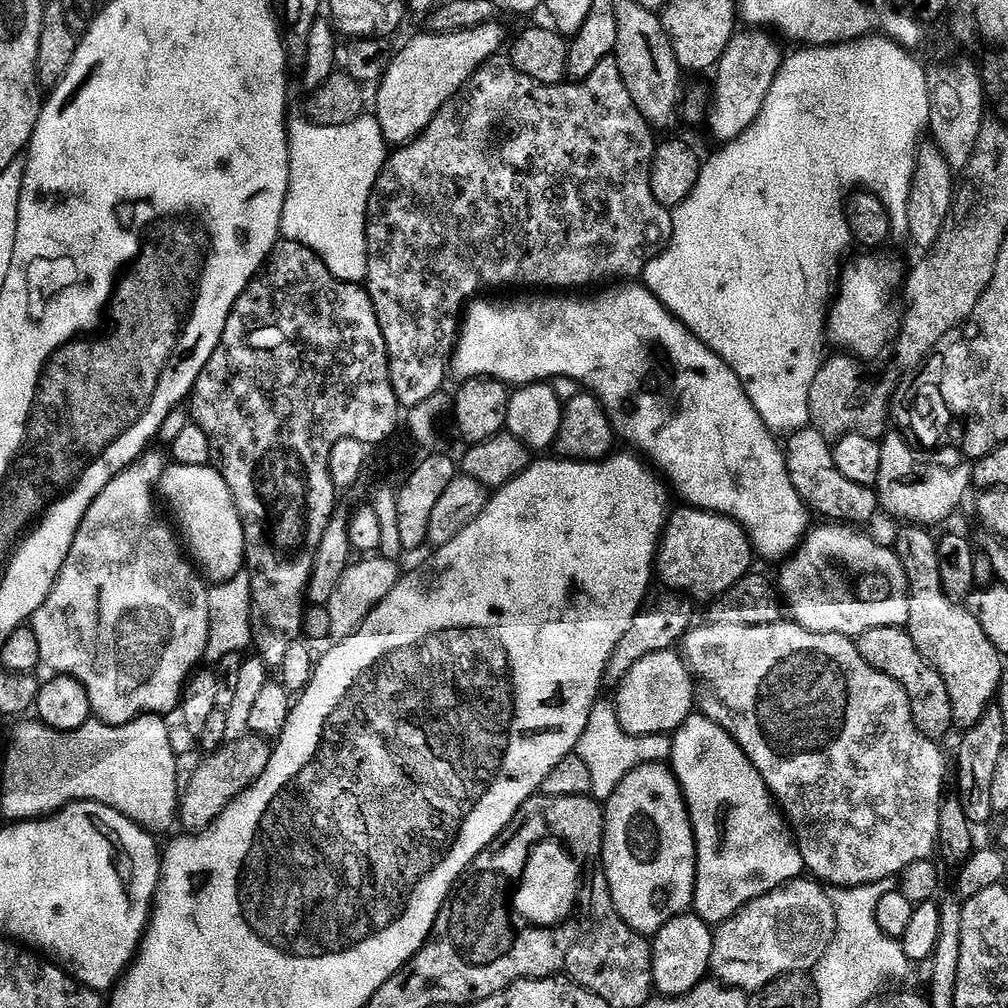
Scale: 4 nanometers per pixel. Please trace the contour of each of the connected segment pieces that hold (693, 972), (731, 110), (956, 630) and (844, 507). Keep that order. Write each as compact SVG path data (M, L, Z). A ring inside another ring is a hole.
M695 914L673 916L651 941L652 982L655 991L664 998L685 996L702 983L708 963L714 960L714 932Z
M733 35L728 51L715 73L716 113L712 116L712 132L720 142L735 140L755 122L760 106L764 103L764 93L778 68L774 53L759 52L760 44L754 37L740 35Z
M920 528L899 529L894 551L904 566L906 595L908 598L907 630L914 638L914 646L933 668L938 670L946 684L952 724L962 730L969 730L986 716L988 707L993 707L1000 691L1002 671L1001 653L988 641L980 621L971 611L960 609L957 603L948 599L940 585L940 560L936 557L937 541Z
M811 426L797 428L787 437L788 448L784 452L784 460L788 463L788 477L798 490L805 504L813 513L821 512L829 516L832 522L852 522L848 520L868 520L878 512L873 503L874 492L871 487L850 482L850 478L842 478L834 466L834 458L829 441L818 430ZM868 503L872 504L868 504ZM876 512L876 513L875 513Z

